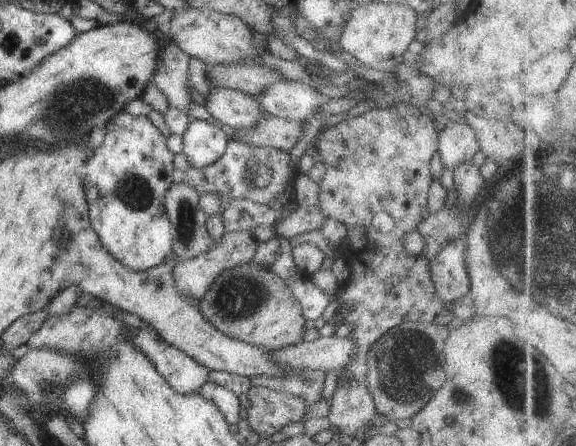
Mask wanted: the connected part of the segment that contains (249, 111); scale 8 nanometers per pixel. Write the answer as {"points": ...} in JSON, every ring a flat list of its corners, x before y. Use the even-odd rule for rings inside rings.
{"points":[[211,87,210,94,205,98,205,108,221,124,227,124,235,130,249,130,265,120,256,97,231,88]]}

